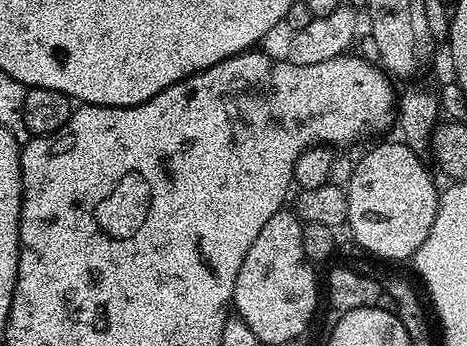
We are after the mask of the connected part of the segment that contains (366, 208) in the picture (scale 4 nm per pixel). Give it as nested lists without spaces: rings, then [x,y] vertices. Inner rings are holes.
[[[396,141],[375,145],[360,161],[355,161],[351,170],[351,180],[347,182],[345,192],[347,225],[355,236],[356,243],[379,257],[403,261],[406,257],[407,260],[414,258],[419,252],[421,243],[425,243],[425,235],[429,235],[429,227],[433,227],[433,219],[439,206],[440,190],[435,189],[435,181],[431,178],[430,171],[423,166],[424,158],[413,152],[406,143]]]

